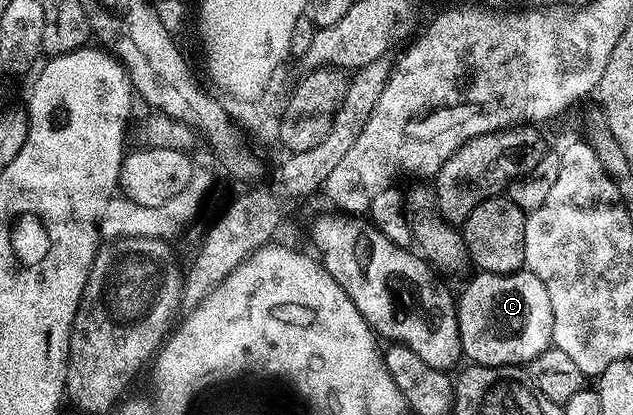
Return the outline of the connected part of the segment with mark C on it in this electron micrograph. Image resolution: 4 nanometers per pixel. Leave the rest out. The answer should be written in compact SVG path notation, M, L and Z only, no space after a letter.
M527 269L519 271L511 271L508 275L495 275L489 271L476 273L476 276L469 281L464 287L464 292L458 295L455 300L456 305L456 325L460 332L460 350L463 358L469 364L477 367L496 367L496 359L514 359L518 365L527 365L534 357L538 357L543 351L547 351L553 346L552 330L554 329L554 313L550 309L550 293L546 293L546 285L542 285L542 281L538 281L538 277L534 277L534 273L530 273Z

